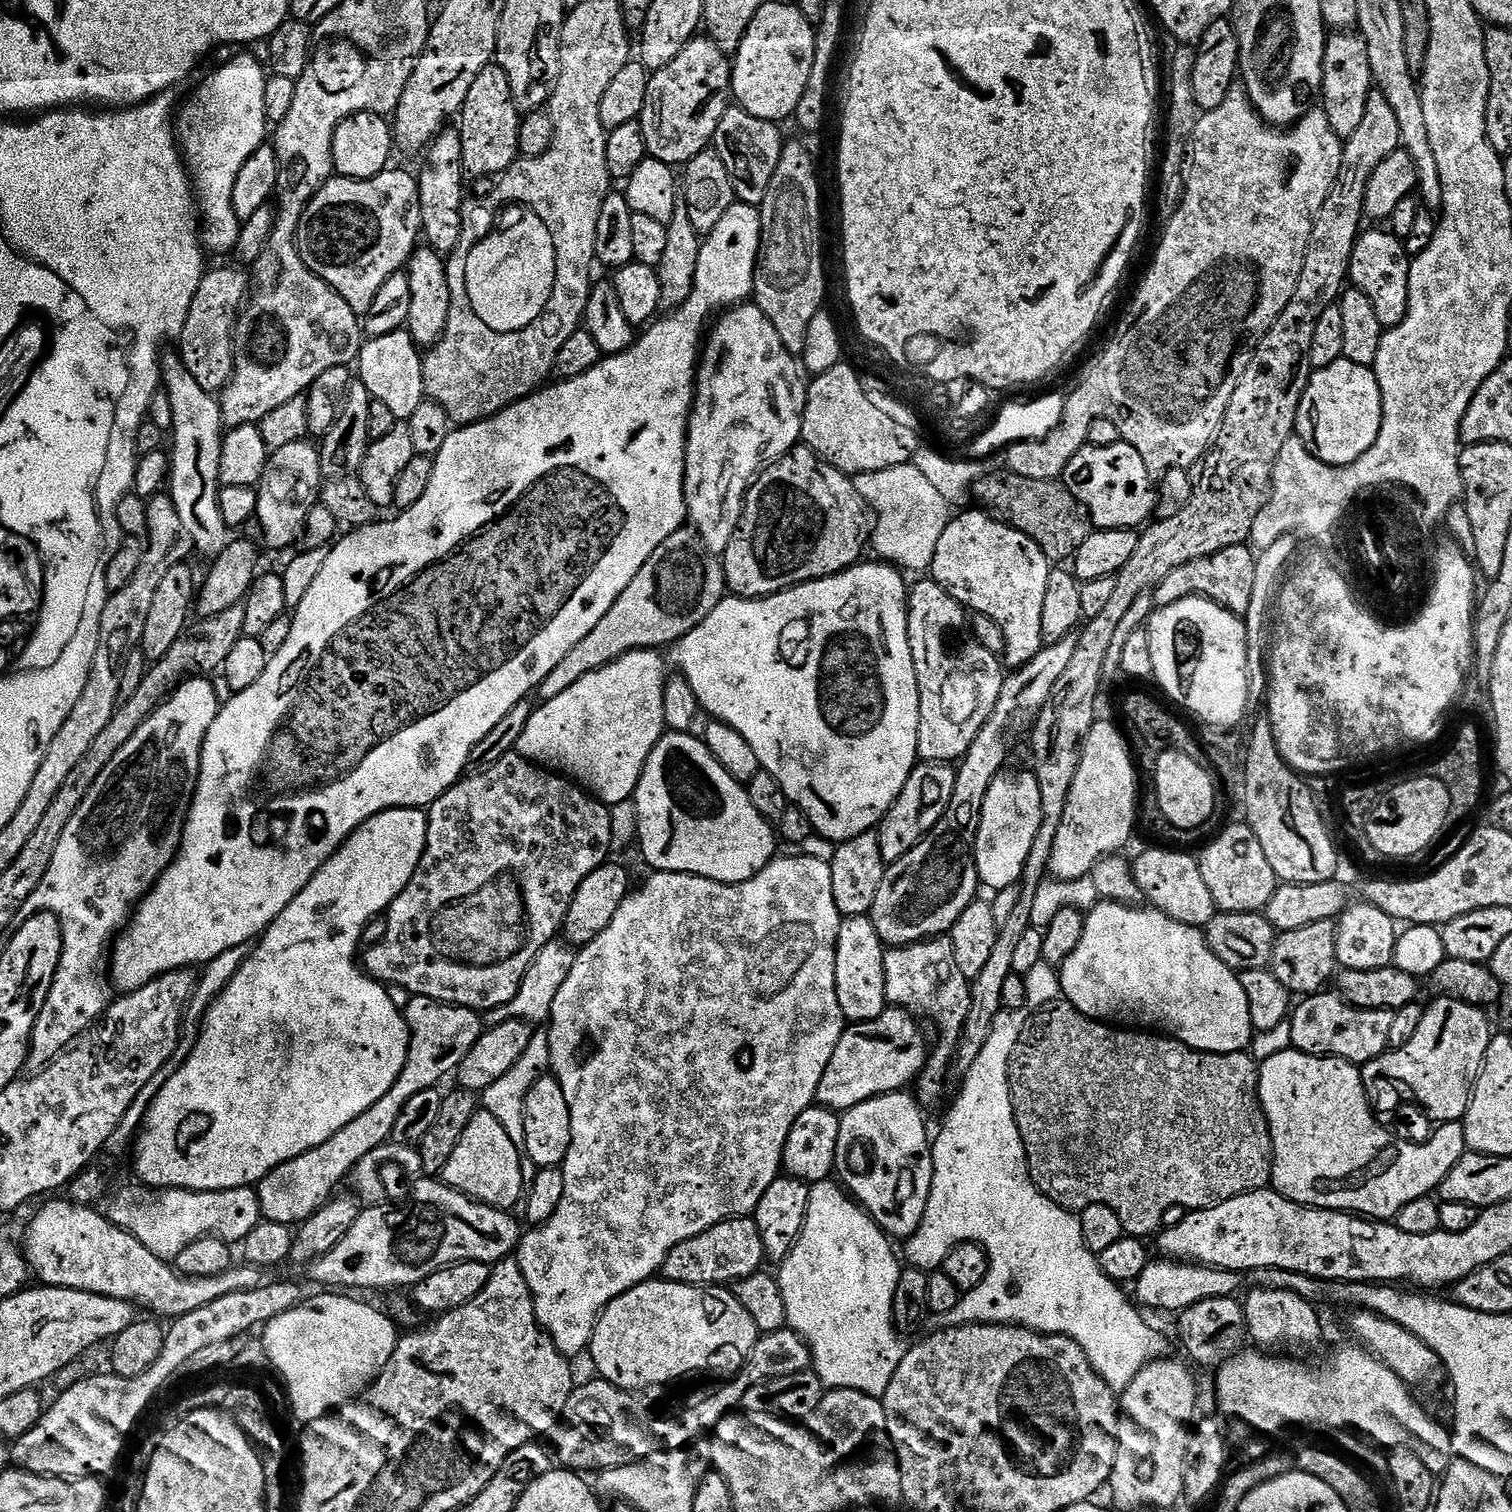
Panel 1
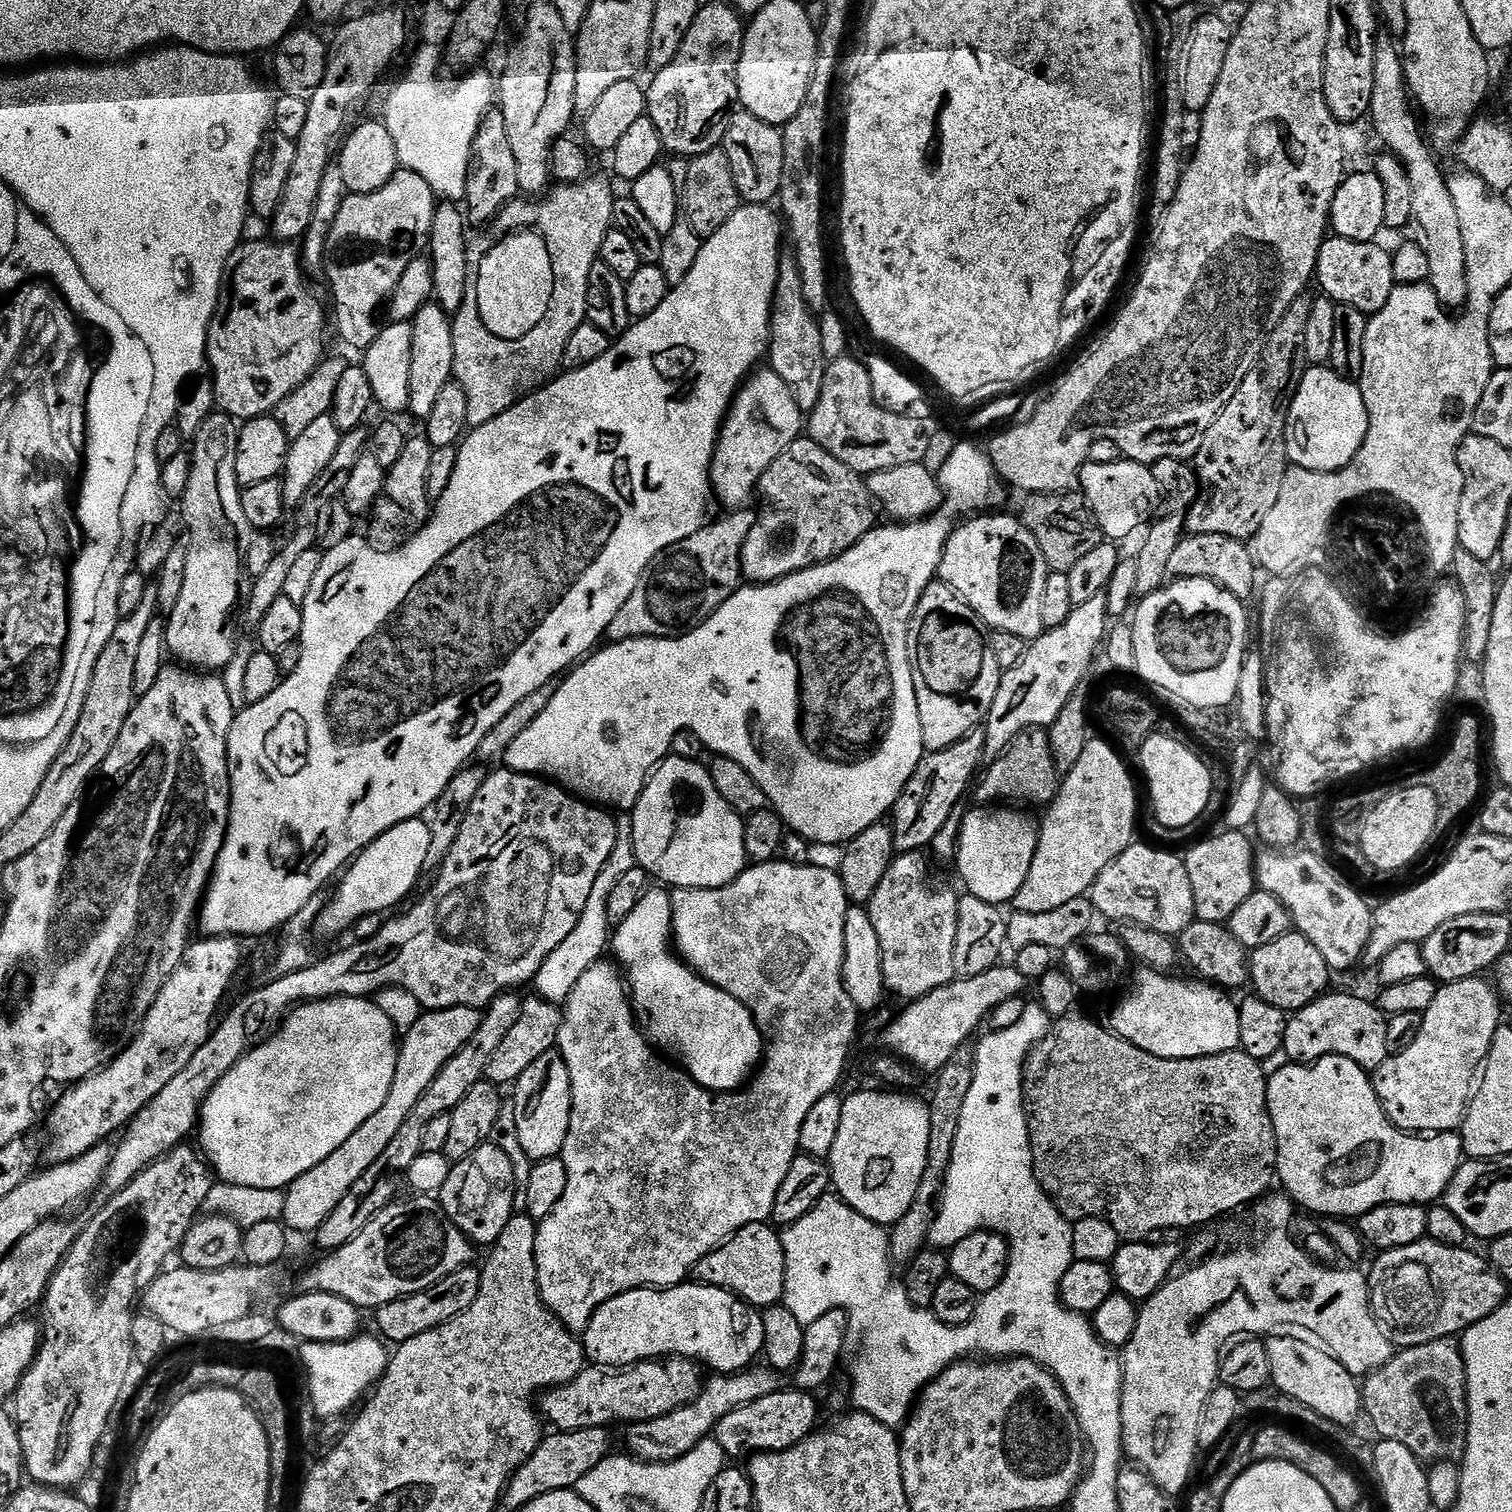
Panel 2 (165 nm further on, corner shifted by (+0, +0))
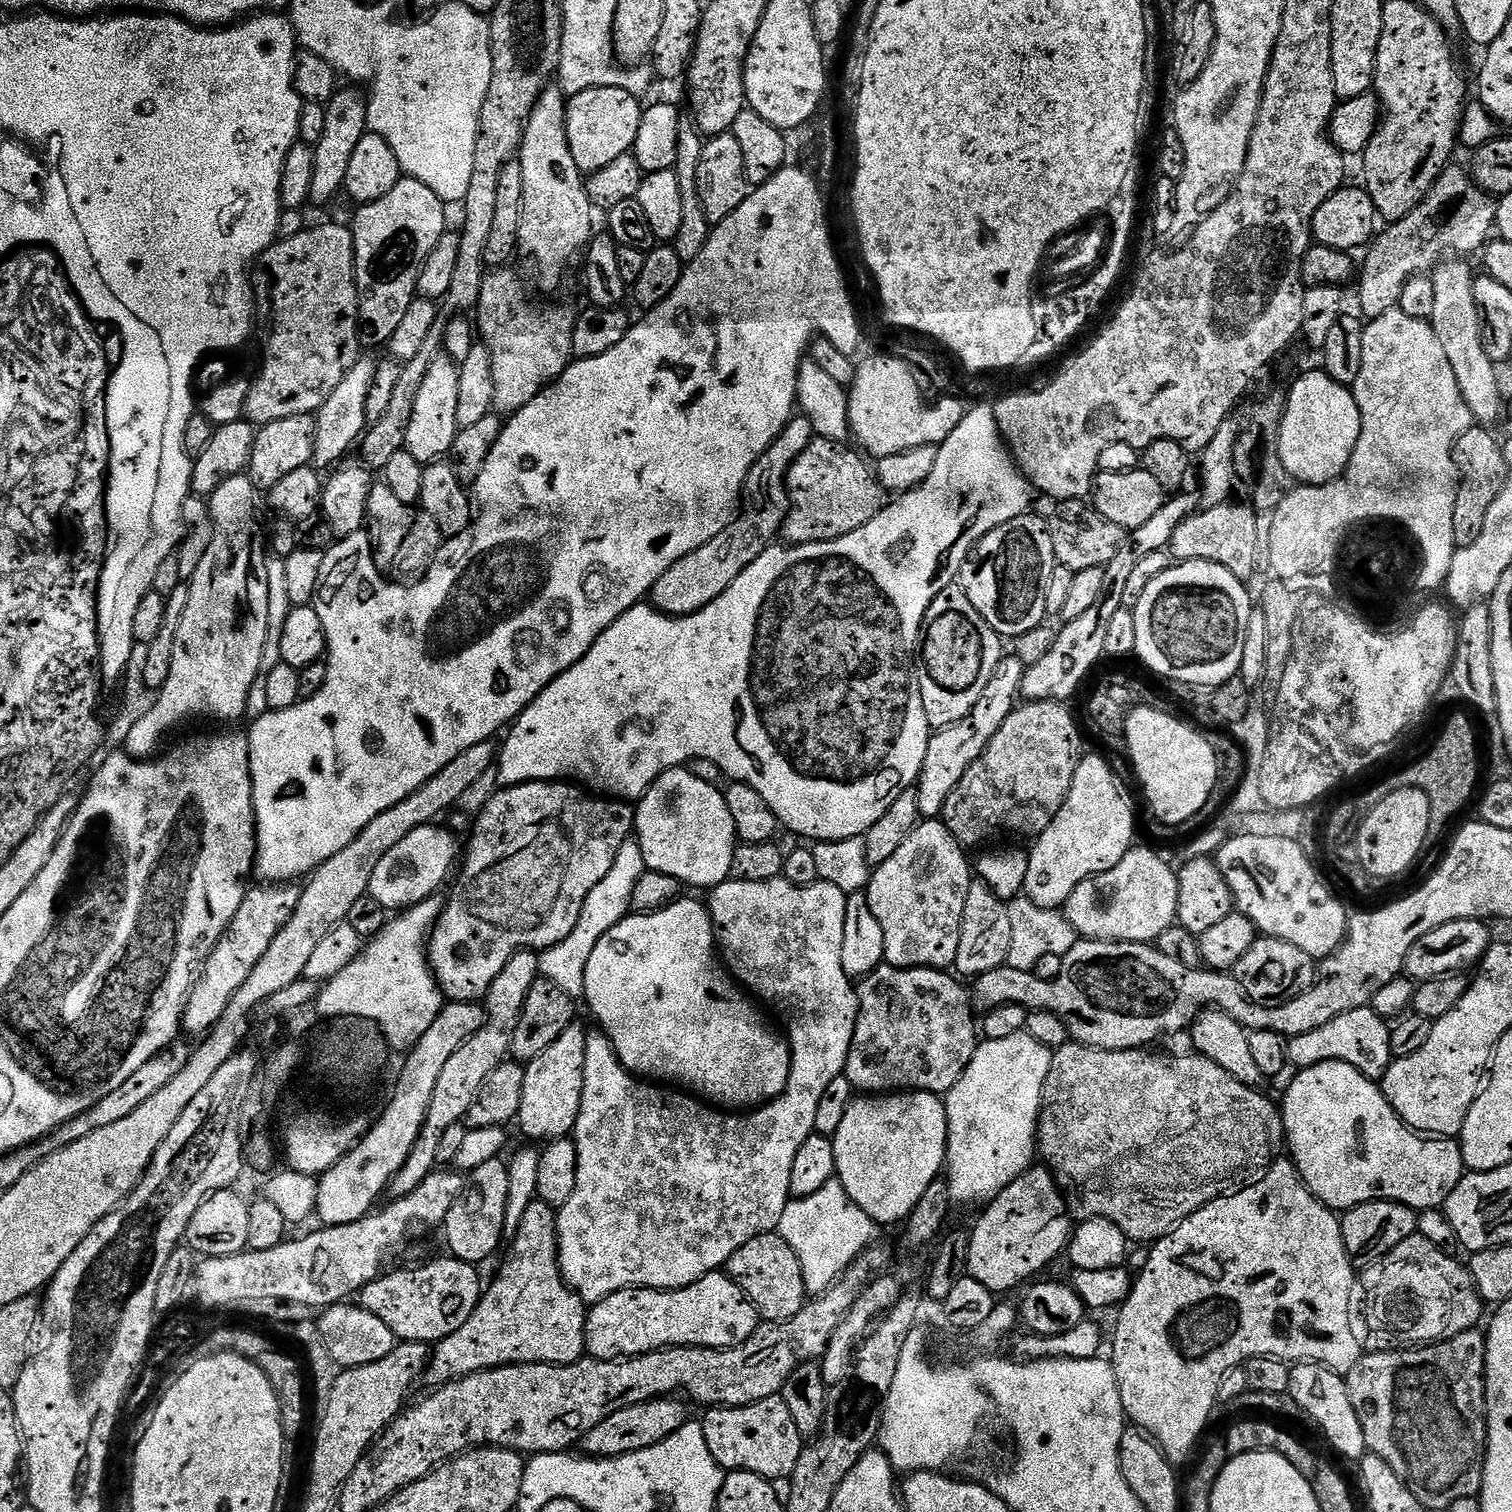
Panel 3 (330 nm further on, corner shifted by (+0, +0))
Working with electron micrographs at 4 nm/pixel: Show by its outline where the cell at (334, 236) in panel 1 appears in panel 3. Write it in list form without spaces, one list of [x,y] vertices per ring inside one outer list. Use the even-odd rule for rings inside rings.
[[[402,178],[394,186],[394,190],[390,190],[390,194],[382,194],[382,198],[378,198],[369,204],[359,205],[355,210],[356,217],[350,221],[352,237],[354,238],[354,250],[356,251],[356,285],[360,291],[360,342],[361,345],[372,348],[387,345],[388,339],[394,334],[394,330],[398,330],[398,325],[402,323],[402,318],[406,318],[406,310],[410,310],[412,301],[417,299],[418,278],[422,274],[422,266],[426,262],[426,258],[430,254],[430,250],[434,250],[434,246],[438,246],[438,238],[442,238],[446,231],[444,225],[444,208],[445,201],[438,198],[438,194],[434,194],[434,190],[430,190],[430,186],[426,186],[422,182],[411,178]]]

